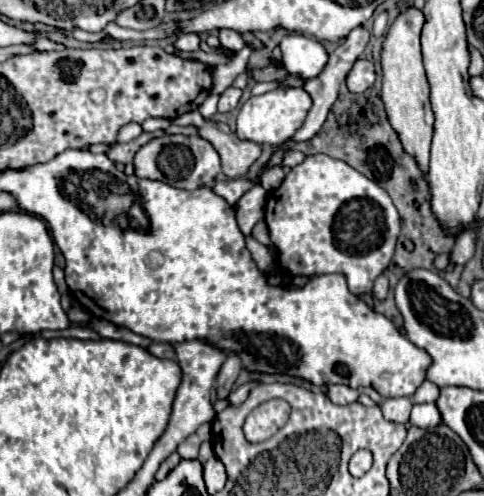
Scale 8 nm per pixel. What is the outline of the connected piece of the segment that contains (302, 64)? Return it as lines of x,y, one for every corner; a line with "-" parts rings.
289,34
279,44
283,52
283,68
303,78
313,78
327,64
325,46
319,40
301,34

